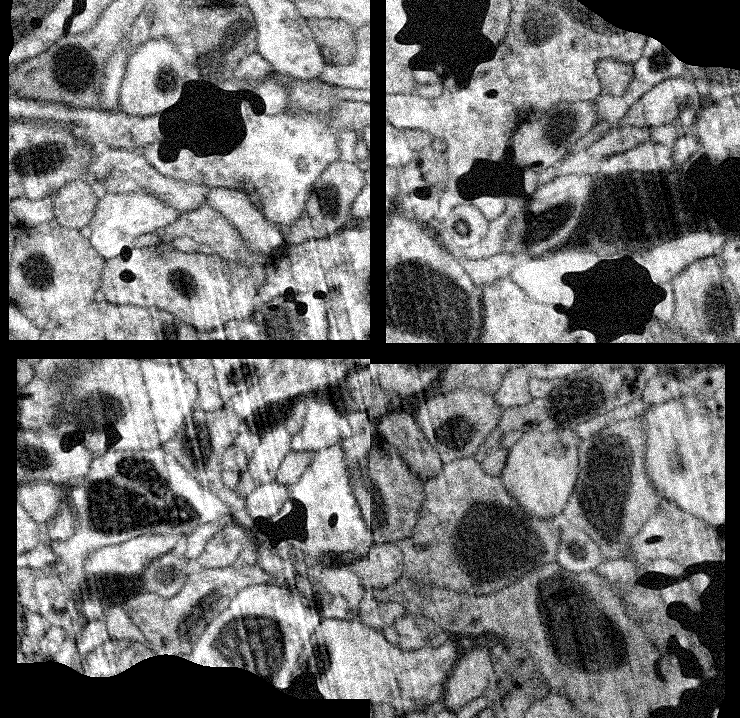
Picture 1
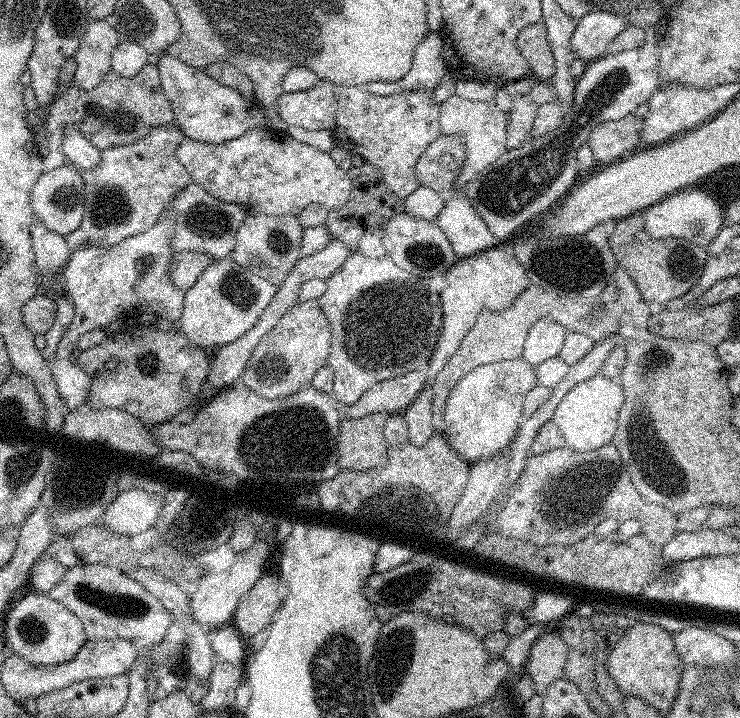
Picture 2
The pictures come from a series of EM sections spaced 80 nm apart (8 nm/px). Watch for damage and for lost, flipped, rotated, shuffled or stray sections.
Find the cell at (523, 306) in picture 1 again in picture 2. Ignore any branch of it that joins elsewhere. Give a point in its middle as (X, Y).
(496, 336)

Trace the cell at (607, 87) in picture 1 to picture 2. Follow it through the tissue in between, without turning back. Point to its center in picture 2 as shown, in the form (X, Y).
(533, 45)

